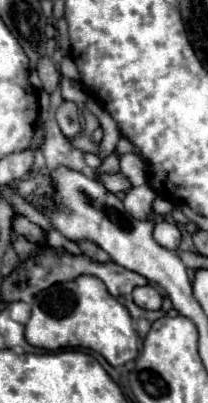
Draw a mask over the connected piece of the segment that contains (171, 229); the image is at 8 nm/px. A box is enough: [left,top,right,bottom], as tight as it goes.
[154,220,182,250]

